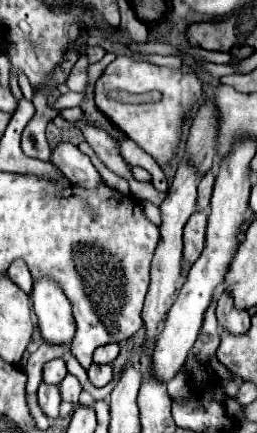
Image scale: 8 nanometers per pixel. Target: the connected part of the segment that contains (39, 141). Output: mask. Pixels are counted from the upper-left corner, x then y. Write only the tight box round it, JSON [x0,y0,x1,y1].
[21,89,57,161]

